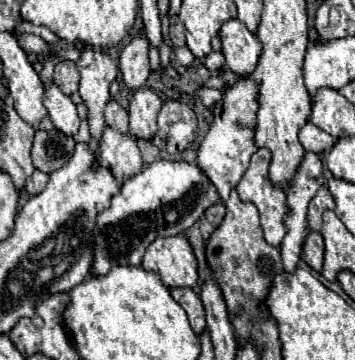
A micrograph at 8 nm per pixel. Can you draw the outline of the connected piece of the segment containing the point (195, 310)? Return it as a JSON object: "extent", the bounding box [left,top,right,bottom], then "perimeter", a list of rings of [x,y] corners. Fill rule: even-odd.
{"extent":[171,288,205,336],"perimeter":[[[173,288],[173,290],[171,290],[171,296],[173,296],[173,298],[183,306],[183,310],[187,312],[193,332],[195,332],[197,336],[201,336],[203,330],[205,330],[205,310],[203,310],[203,304],[201,304],[199,296],[197,296],[191,288]]]}

